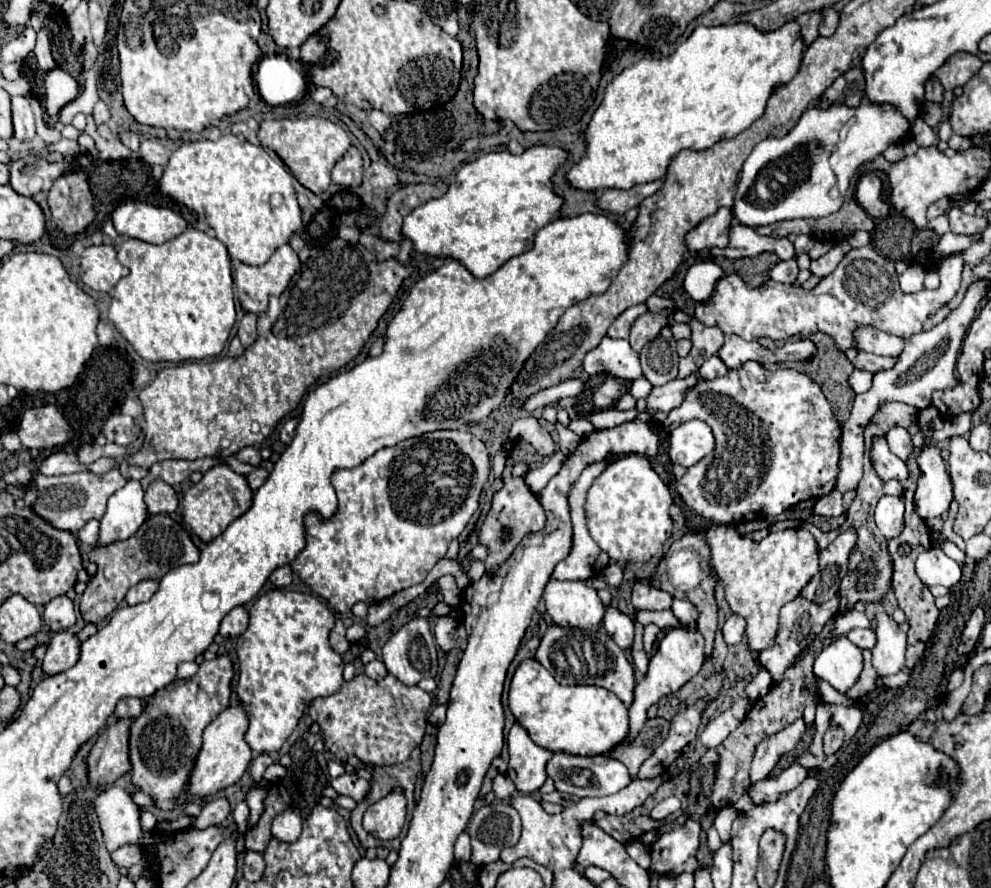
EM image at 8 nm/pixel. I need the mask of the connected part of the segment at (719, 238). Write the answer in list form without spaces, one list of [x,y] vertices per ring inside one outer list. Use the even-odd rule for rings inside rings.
[[[720,208],[716,214],[704,218],[696,228],[686,234],[686,246],[690,252],[700,252],[706,248],[726,248],[728,230],[732,224],[730,208]]]

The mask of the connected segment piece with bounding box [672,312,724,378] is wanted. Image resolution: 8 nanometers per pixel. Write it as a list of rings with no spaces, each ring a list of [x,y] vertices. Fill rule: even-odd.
[[[676,312],[672,314],[672,322],[688,322],[692,328],[692,350],[688,356],[680,358],[680,372],[678,378],[688,376],[690,372],[696,372],[710,356],[714,356],[722,344],[724,344],[724,332],[718,326],[706,326],[702,322],[698,322],[696,318],[684,314],[684,312]]]

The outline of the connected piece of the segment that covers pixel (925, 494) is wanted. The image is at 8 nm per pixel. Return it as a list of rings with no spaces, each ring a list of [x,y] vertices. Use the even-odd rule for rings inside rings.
[[[926,446],[916,456],[920,468],[920,480],[914,494],[916,512],[924,520],[942,516],[948,512],[952,502],[952,478],[942,458],[942,450],[936,446]]]

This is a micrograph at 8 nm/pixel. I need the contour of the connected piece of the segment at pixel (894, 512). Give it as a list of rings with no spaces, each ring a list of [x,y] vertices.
[[[882,496],[876,506],[876,526],[886,540],[896,538],[904,528],[904,502],[896,496]]]

